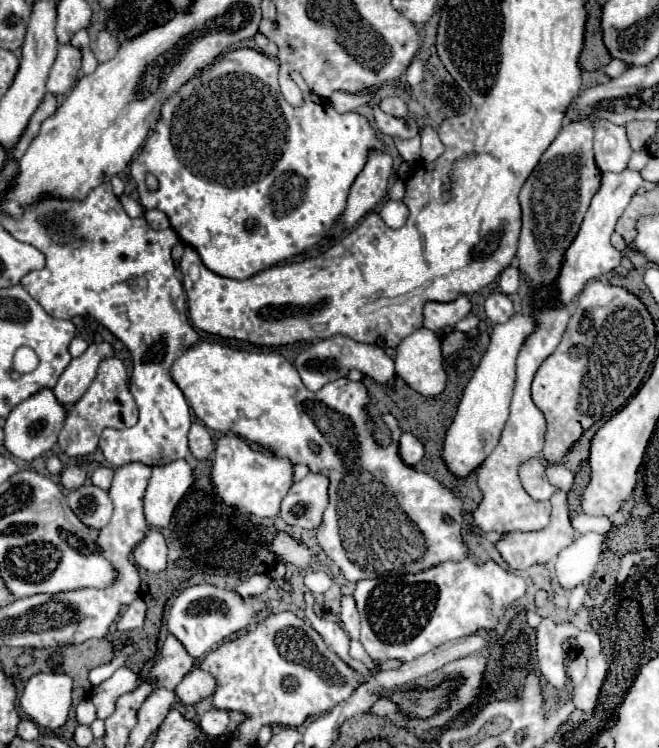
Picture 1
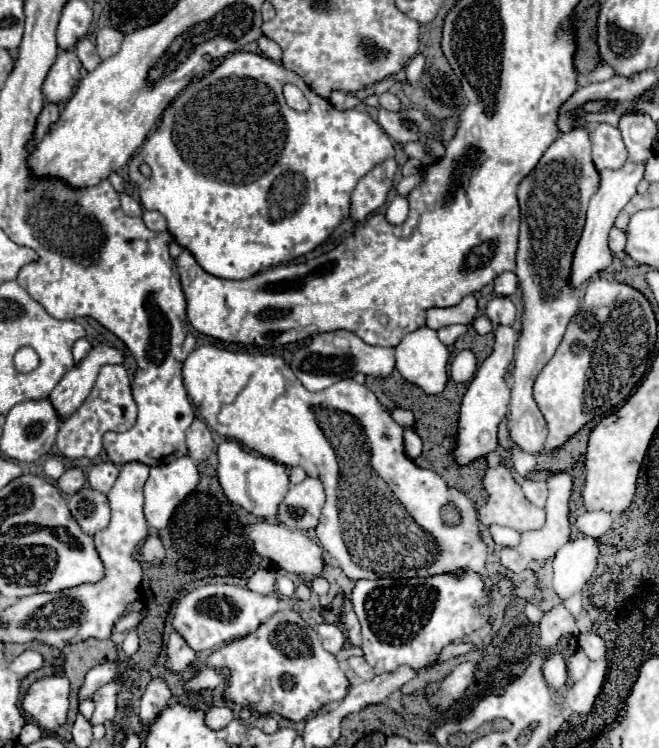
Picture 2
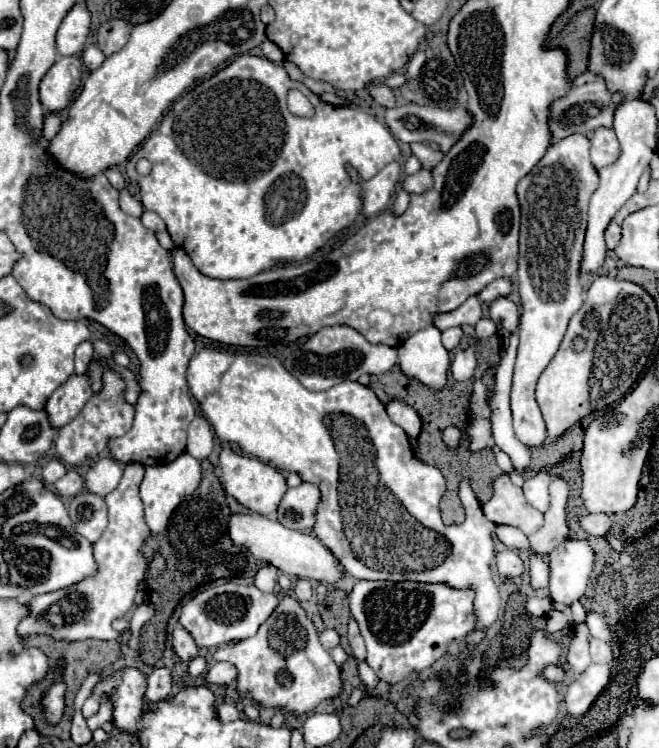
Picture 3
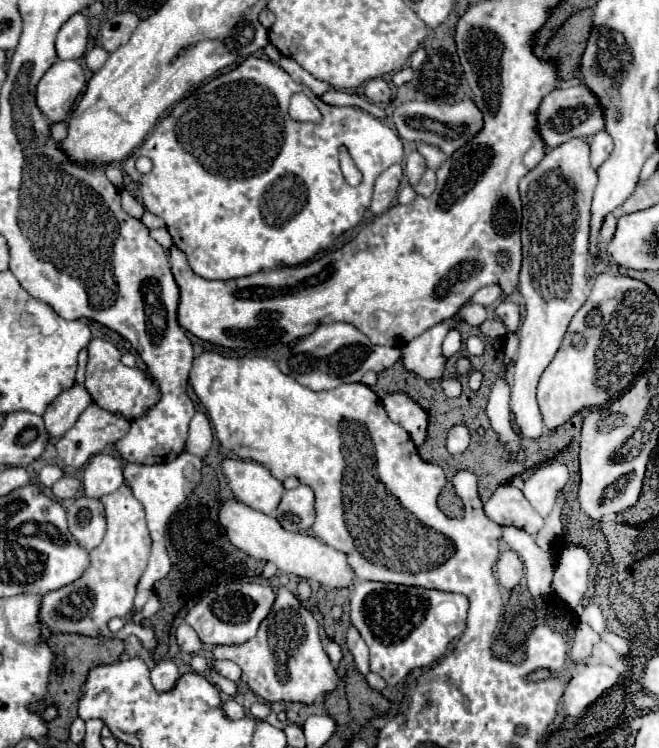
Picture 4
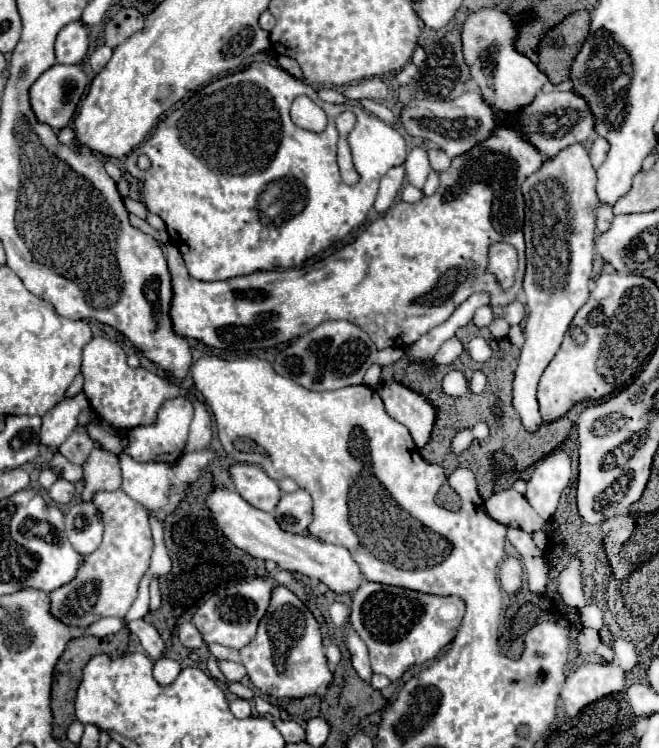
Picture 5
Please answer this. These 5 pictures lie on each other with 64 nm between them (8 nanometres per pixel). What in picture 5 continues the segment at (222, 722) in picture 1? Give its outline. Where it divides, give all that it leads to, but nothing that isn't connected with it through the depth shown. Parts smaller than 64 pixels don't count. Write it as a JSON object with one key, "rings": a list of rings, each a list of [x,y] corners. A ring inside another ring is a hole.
{"rings":[[[236,698],[234,702],[230,702],[230,710],[236,718],[248,718],[252,716],[252,704],[244,698]]]}

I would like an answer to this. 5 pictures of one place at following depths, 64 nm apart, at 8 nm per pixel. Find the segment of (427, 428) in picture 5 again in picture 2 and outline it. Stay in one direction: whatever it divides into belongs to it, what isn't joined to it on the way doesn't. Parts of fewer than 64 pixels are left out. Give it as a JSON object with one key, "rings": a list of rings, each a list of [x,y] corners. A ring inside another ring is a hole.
{"rings":[[[396,406],[396,408],[390,412],[390,416],[392,416],[402,428],[408,428],[408,430],[414,428],[414,414],[412,414],[410,410],[404,410],[404,408]]]}

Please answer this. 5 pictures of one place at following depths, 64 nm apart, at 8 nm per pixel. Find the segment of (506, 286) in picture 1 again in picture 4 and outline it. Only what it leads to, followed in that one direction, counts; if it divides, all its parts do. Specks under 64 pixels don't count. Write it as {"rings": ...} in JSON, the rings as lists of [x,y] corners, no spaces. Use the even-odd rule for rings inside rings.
{"rings":[[[488,286],[488,288],[482,288],[478,290],[470,300],[468,304],[482,304],[482,306],[492,306],[496,300],[500,300],[500,288],[496,286]]]}

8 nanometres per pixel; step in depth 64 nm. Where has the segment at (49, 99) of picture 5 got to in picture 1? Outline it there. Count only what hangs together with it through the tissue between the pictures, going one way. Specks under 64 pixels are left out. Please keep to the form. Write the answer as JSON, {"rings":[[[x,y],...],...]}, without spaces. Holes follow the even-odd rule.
{"rings":[[[62,44],[58,48],[58,58],[50,70],[46,90],[54,96],[68,94],[80,76],[80,62],[80,52],[76,52],[72,44]]]}

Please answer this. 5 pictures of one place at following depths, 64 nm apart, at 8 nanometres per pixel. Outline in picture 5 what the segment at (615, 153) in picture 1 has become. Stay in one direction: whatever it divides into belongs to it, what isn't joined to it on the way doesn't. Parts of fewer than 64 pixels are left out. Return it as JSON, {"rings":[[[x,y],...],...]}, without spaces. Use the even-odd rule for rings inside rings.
{"rings":[[[596,138],[594,144],[592,144],[592,148],[590,148],[590,160],[592,160],[592,166],[598,168],[598,166],[606,160],[606,154],[608,154],[608,142]]]}

